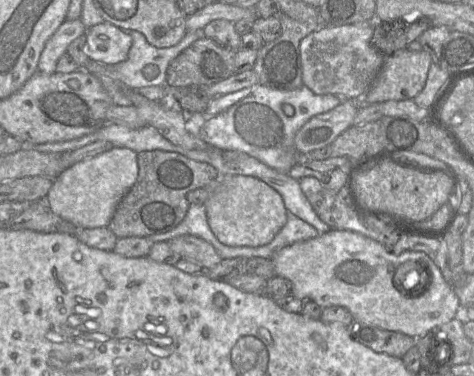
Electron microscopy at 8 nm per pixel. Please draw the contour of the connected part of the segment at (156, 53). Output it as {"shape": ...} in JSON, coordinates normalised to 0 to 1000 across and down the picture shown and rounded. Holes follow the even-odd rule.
{"shape":[[[281,80],[262,82],[274,90],[278,101],[278,122],[272,133],[270,152],[262,165],[243,176],[224,176],[209,165],[188,160],[175,181],[167,184],[205,205],[234,258],[236,274],[249,282],[272,282],[278,277],[268,253],[266,231],[274,237],[295,237],[302,231],[346,229],[350,221],[352,181],[363,160],[405,114],[422,101],[430,101],[426,82],[395,85],[376,117],[357,128],[329,128],[312,114],[300,88]],[[224,178],[241,181],[234,189],[228,189]]]}

